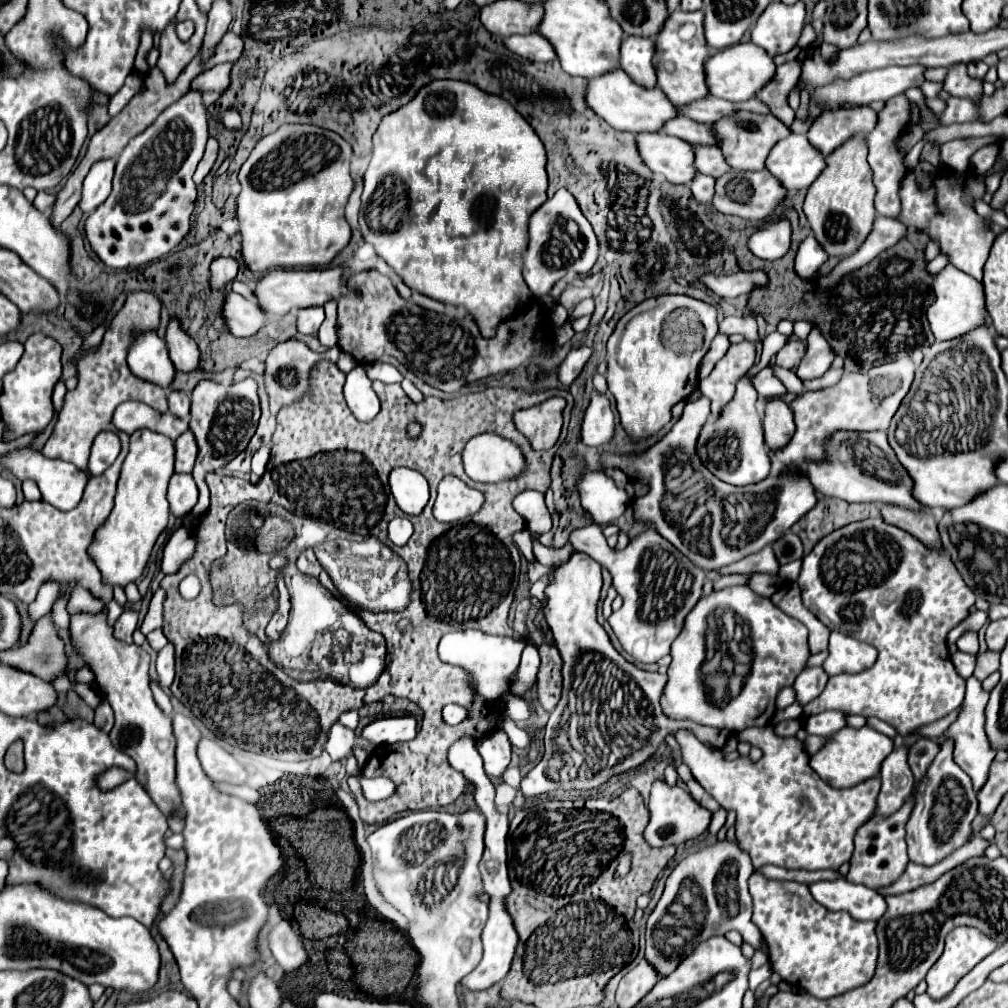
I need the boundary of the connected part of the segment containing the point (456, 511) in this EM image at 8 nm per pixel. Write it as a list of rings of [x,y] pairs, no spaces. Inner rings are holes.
[[[446,476],[438,486],[438,498],[434,502],[434,516],[440,522],[460,522],[476,514],[482,506],[482,494],[468,488],[456,476]]]

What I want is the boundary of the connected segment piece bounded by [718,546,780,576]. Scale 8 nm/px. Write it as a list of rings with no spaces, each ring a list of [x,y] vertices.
[[[766,546],[766,548],[762,548],[762,550],[756,552],[756,554],[750,554],[750,556],[742,558],[742,560],[738,560],[738,562],[726,566],[726,568],[720,568],[718,574],[720,574],[720,576],[722,576],[722,574],[736,574],[736,572],[740,572],[740,574],[746,574],[746,572],[778,574],[778,568],[780,568],[780,566],[778,566],[778,560],[776,560],[772,548]]]

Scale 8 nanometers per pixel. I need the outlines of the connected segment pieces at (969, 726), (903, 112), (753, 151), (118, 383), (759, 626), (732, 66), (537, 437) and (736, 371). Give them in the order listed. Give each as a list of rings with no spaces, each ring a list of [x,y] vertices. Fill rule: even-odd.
[[[970,676],[966,680],[966,698],[962,702],[962,712],[960,712],[958,720],[936,740],[938,744],[944,738],[952,738],[954,740],[954,744],[956,744],[954,746],[954,760],[972,778],[974,792],[980,792],[980,788],[988,780],[988,770],[990,770],[990,764],[992,764],[992,760],[996,756],[996,750],[990,748],[990,740],[986,736],[986,730],[984,730],[984,708],[986,708],[986,700],[988,700],[988,692],[982,690],[980,680],[976,680],[974,676]]]
[[[904,94],[890,98],[884,106],[884,110],[880,110],[880,120],[878,126],[866,136],[868,148],[870,148],[870,168],[874,172],[874,186],[876,186],[876,198],[874,198],[874,206],[876,212],[880,216],[888,216],[894,218],[900,214],[900,196],[898,196],[898,188],[900,188],[900,180],[906,174],[906,168],[902,166],[902,154],[896,150],[896,140],[900,138],[900,134],[904,132],[904,126],[908,124],[908,100]]]
[[[734,112],[734,116],[724,116],[724,120],[712,124],[712,130],[718,136],[718,148],[734,170],[764,170],[770,148],[790,134],[788,126],[776,116],[760,116],[756,112]]]
[[[132,292],[132,294],[128,294],[124,308],[114,316],[112,324],[108,326],[102,344],[96,350],[80,354],[74,360],[76,374],[78,374],[78,386],[74,390],[66,392],[64,408],[58,416],[54,432],[42,448],[42,454],[46,458],[60,458],[60,460],[72,462],[80,470],[86,470],[94,436],[102,430],[116,430],[116,426],[112,424],[112,414],[120,402],[136,400],[136,402],[144,402],[144,404],[152,406],[158,412],[168,410],[166,390],[162,390],[158,384],[152,384],[152,382],[146,382],[146,380],[134,376],[126,364],[126,354],[128,354],[130,340],[132,340],[130,328],[132,326],[136,330],[154,328],[158,324],[158,318],[160,318],[158,298],[148,292]]]
[[[734,586],[724,590],[714,590],[708,596],[702,596],[692,612],[686,616],[684,630],[672,644],[672,664],[668,668],[668,682],[662,694],[662,708],[666,716],[674,720],[694,720],[704,726],[726,728],[730,732],[742,732],[758,724],[758,718],[766,712],[766,724],[770,722],[776,710],[776,694],[784,686],[792,686],[796,676],[804,670],[804,664],[810,656],[808,650],[808,630],[802,622],[790,618],[780,608],[776,608],[770,598],[764,598],[752,592],[748,586]],[[716,608],[730,608],[750,626],[750,638],[754,642],[754,660],[750,674],[742,692],[732,698],[726,706],[714,706],[708,702],[700,666],[706,658],[706,620]]]
[[[738,42],[730,48],[718,50],[706,60],[706,84],[710,94],[730,102],[746,102],[756,96],[756,92],[774,76],[774,60],[762,48],[752,42]]]
[[[550,398],[534,408],[526,408],[514,414],[516,428],[522,434],[523,430],[528,432],[525,436],[534,450],[548,450],[556,444],[562,428],[564,406],[566,402],[562,398]]]
[[[744,340],[740,344],[732,344],[730,350],[714,370],[710,372],[708,378],[700,380],[700,390],[704,396],[712,400],[712,416],[718,418],[722,408],[734,398],[736,392],[736,382],[742,378],[744,372],[752,368],[756,362],[756,350],[754,344]]]

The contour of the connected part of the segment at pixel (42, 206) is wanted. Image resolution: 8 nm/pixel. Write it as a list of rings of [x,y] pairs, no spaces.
[[[38,192],[36,200],[34,200],[32,204],[34,204],[40,212],[48,214],[48,212],[50,212],[50,206],[52,206],[52,202],[54,202],[54,198],[56,198],[56,196],[52,196],[52,194],[48,194],[48,192]]]

